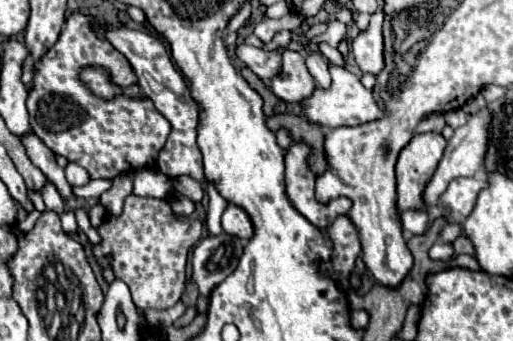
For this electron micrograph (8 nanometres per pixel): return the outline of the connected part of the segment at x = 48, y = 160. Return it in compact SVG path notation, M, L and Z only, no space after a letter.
M35 133L25 135L25 137L23 137L23 145L25 145L27 155L29 155L29 159L33 161L33 165L43 171L43 175L57 187L57 191L61 193L61 197L67 201L67 199L73 195L73 189L71 189L71 185L67 183L63 169L57 165L55 155L43 145L43 141L41 141Z

